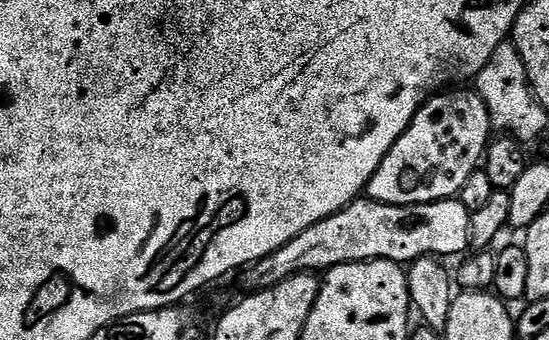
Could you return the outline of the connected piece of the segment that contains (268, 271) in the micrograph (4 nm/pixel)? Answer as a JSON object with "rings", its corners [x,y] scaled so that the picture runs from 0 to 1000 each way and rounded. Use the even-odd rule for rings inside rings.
{"rings":[[[652,582],[621,624],[574,653],[574,665],[552,676],[552,688],[530,700],[530,712],[523,712],[486,759],[468,768],[444,803],[444,812],[448,809],[446,835],[461,859],[477,859],[481,847],[501,841],[508,829],[530,818],[541,800],[585,806],[619,776],[645,776],[656,765],[716,765],[719,774],[738,782],[754,765],[772,765],[781,756],[812,759],[811,753],[832,750],[838,756],[842,747],[852,744],[858,729],[854,715],[858,700],[856,632],[851,606],[843,606],[838,582],[794,588],[783,600],[690,600],[685,588]]]}

